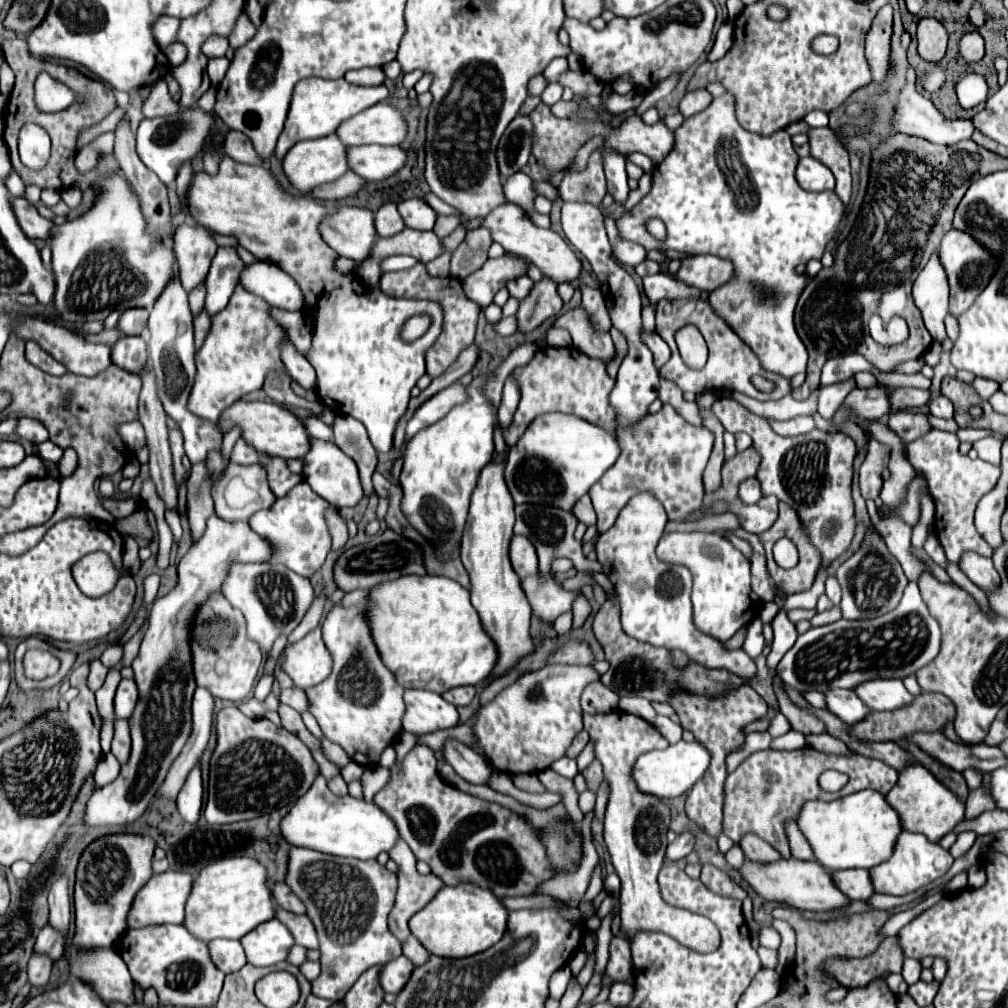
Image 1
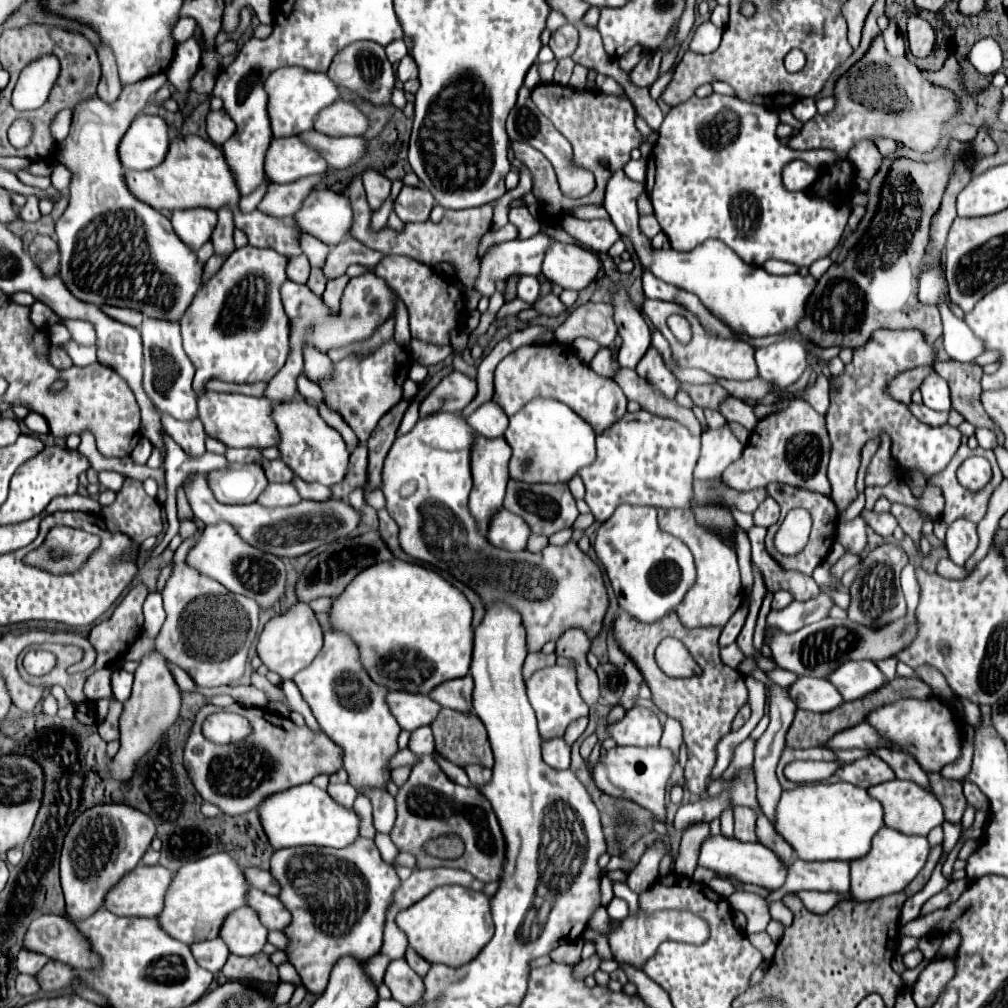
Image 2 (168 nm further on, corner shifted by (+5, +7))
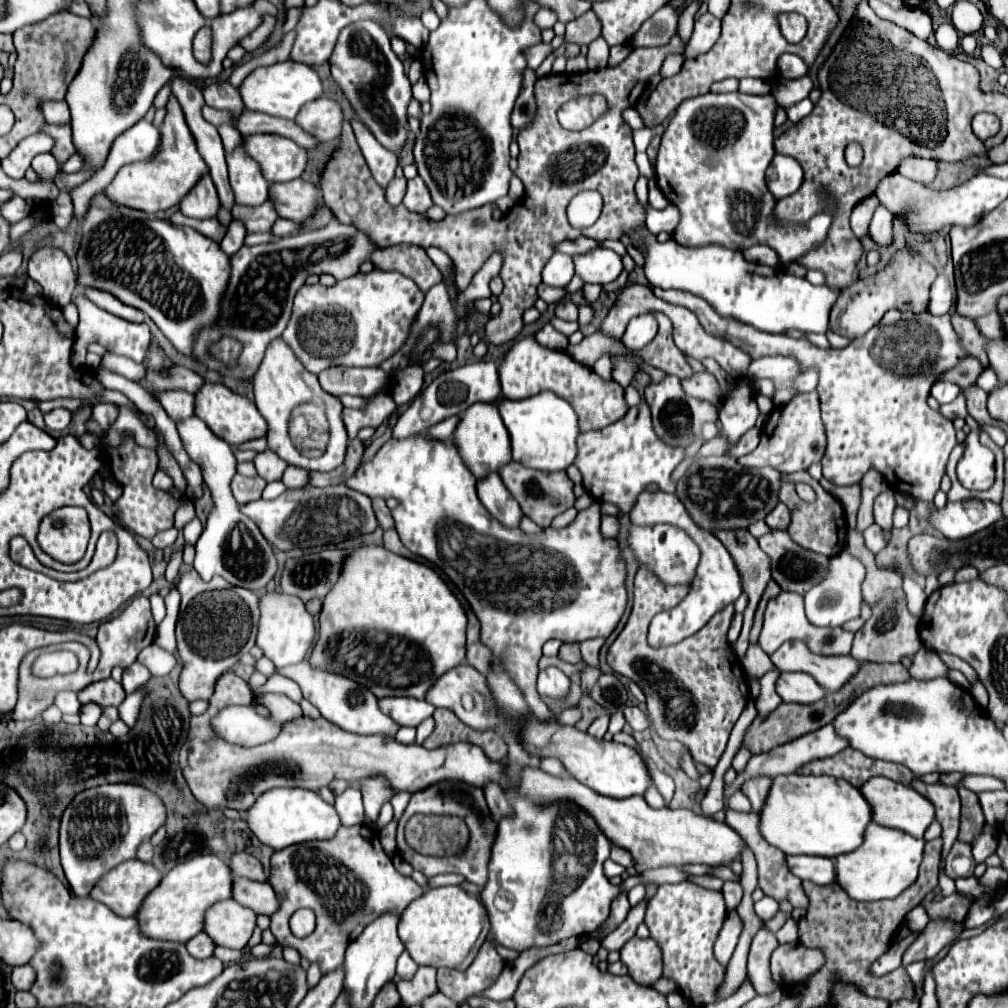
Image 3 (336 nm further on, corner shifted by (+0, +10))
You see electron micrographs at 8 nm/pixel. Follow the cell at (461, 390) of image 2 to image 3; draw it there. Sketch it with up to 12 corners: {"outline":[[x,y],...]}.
{"outline":[[495,362],[439,374],[401,414],[393,438],[427,432],[501,394]]}

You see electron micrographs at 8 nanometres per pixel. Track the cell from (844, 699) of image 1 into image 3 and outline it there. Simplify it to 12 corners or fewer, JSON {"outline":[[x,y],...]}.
{"outline":[[781,672],[783,702],[809,704],[825,690],[805,672]]}

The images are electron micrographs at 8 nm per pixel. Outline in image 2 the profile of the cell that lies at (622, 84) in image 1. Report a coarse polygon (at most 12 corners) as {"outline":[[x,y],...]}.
{"outline":[[634,47],[630,53],[618,59],[624,73],[636,67],[644,51]]}

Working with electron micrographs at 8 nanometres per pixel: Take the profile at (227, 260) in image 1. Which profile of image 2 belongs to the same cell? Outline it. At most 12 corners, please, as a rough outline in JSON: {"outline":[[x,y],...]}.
{"outline":[[230,209],[218,213],[212,233],[214,255],[228,257],[236,247]]}

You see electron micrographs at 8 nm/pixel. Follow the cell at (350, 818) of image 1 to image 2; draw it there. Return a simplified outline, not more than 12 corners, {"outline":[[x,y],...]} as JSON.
{"outline":[[304,783],[260,805],[274,849],[348,847],[354,809]]}

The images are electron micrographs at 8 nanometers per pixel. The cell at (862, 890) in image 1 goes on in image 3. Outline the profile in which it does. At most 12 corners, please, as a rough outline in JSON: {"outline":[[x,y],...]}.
{"outline":[[787,856],[801,880],[821,886],[835,882],[831,858]]}

